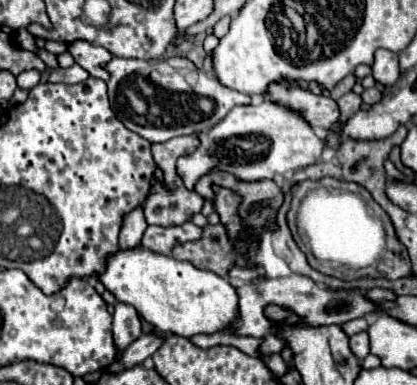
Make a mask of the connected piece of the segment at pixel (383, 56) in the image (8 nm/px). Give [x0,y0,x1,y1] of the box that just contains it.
[373,49,399,85]

